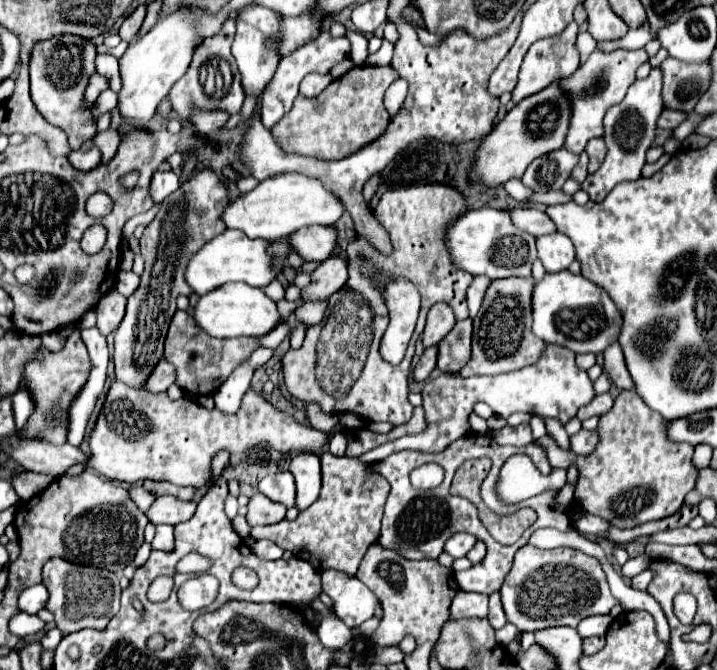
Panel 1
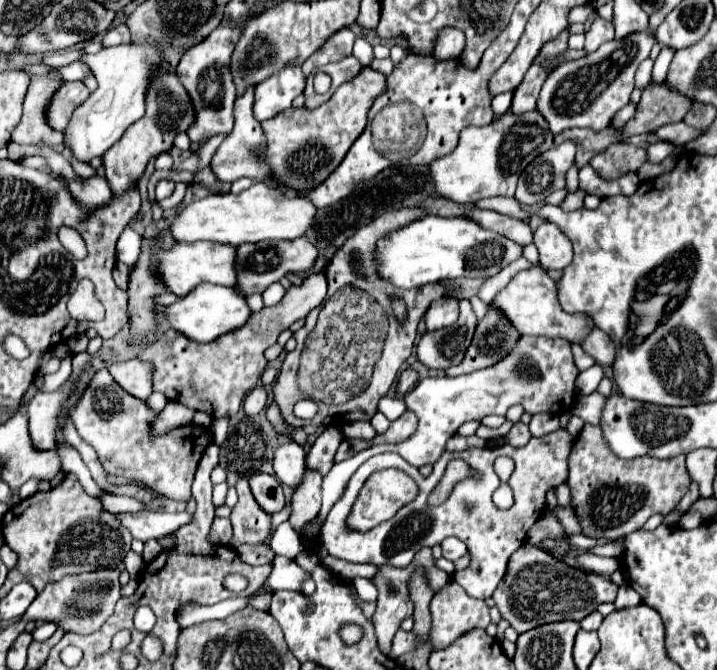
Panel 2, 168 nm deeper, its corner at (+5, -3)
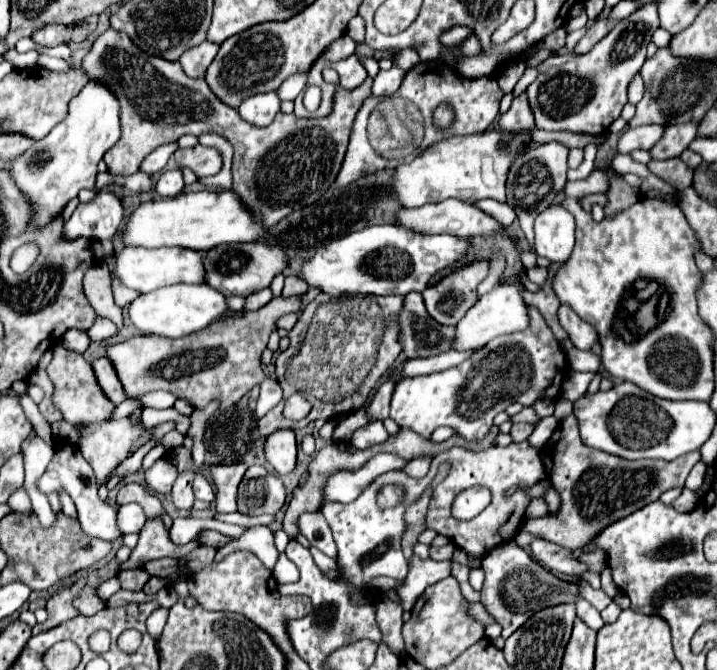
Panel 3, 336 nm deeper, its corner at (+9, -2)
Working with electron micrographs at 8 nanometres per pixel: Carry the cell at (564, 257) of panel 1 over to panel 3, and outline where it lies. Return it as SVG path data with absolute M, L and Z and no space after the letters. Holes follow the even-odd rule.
M561 205L547 207L535 219L535 253L551 263L569 259L575 245L575 221Z

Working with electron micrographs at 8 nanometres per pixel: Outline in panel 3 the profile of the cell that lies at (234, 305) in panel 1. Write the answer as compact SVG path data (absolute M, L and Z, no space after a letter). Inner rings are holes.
M179 283L173 287L163 287L161 291L151 291L137 297L129 305L131 321L141 333L155 333L169 339L181 339L197 331L203 331L213 321L223 317L227 311L229 307L227 307L225 295L221 295L217 289L209 287L207 283L201 283L201 285Z

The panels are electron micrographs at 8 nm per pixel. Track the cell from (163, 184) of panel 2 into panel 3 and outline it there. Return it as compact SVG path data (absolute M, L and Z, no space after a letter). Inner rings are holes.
M173 169L173 171L165 171L161 173L157 185L155 185L155 191L159 197L175 197L183 191L185 183L183 183L183 175L179 169Z

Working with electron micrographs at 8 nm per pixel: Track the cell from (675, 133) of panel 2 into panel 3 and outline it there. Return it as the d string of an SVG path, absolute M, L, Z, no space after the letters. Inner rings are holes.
M643 125L635 129L625 129L619 139L619 153L631 153L635 149L651 149L661 137L665 127L661 125Z

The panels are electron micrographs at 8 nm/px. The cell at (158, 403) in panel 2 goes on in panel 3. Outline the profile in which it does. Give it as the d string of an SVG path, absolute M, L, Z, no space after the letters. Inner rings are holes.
M127 399L125 403L121 403L121 405L115 409L115 413L113 413L113 417L111 417L111 419L129 417L129 415L133 415L133 413L135 413L135 411L139 411L139 409L143 409L143 405L141 405L139 401L135 401L135 399Z

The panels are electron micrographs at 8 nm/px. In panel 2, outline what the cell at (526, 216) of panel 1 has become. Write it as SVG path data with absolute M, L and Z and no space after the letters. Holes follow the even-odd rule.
M469 208L469 212L463 214L467 220L477 220L477 224L481 224L481 228L489 228L493 232L503 234L505 238L527 246L533 242L533 232L529 228L529 224L525 224L523 220L515 220L491 210L481 210L481 208Z

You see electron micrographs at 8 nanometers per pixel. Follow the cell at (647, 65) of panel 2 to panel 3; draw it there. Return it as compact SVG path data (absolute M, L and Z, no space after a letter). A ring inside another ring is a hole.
M637 73L637 75L633 77L633 81L629 83L627 93L629 93L629 101L631 101L633 105L641 101L641 97L643 97L643 79L641 79L641 75L639 75L639 73Z

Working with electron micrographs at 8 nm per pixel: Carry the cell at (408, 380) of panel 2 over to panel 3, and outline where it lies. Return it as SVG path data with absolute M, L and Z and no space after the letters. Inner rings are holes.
M385 381L379 389L377 389L377 393L373 395L373 399L371 399L371 403L369 403L369 413L375 417L375 419L385 419L385 417L389 417L389 409L391 409L391 397L393 397L393 391L395 391L395 381Z

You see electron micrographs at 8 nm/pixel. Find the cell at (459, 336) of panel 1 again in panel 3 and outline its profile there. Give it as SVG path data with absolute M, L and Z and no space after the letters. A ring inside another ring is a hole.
M413 293L405 297L403 311L399 315L401 321L401 345L403 353L413 357L433 357L453 349L457 327L445 327L431 319L423 305L421 293Z

